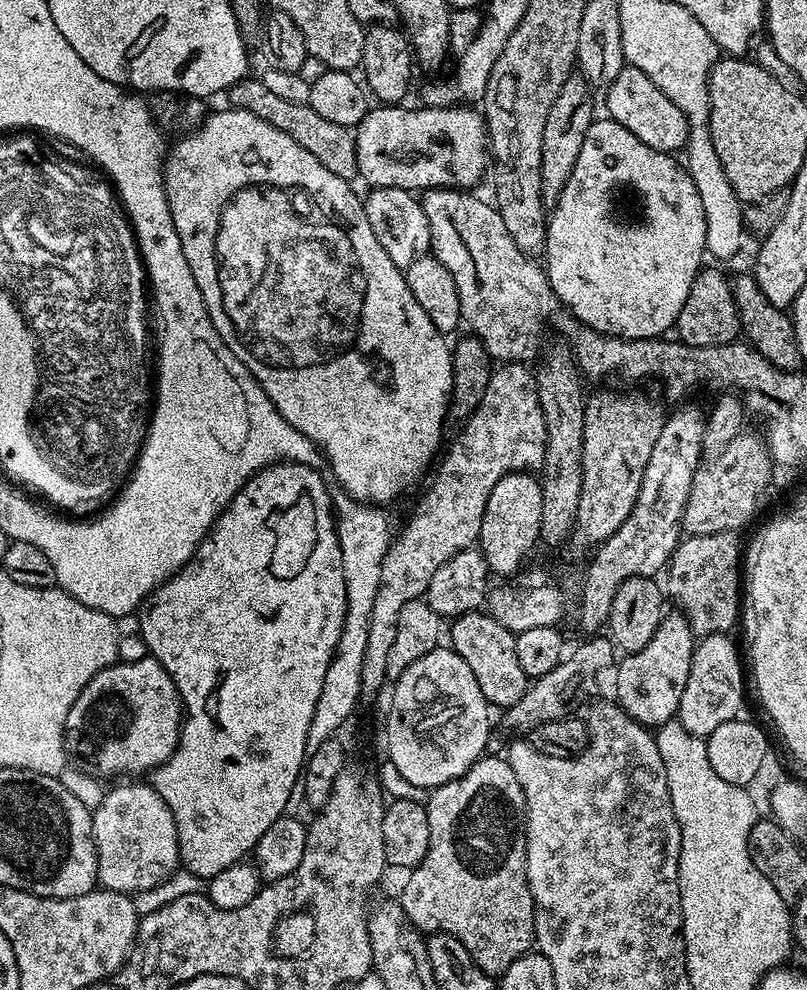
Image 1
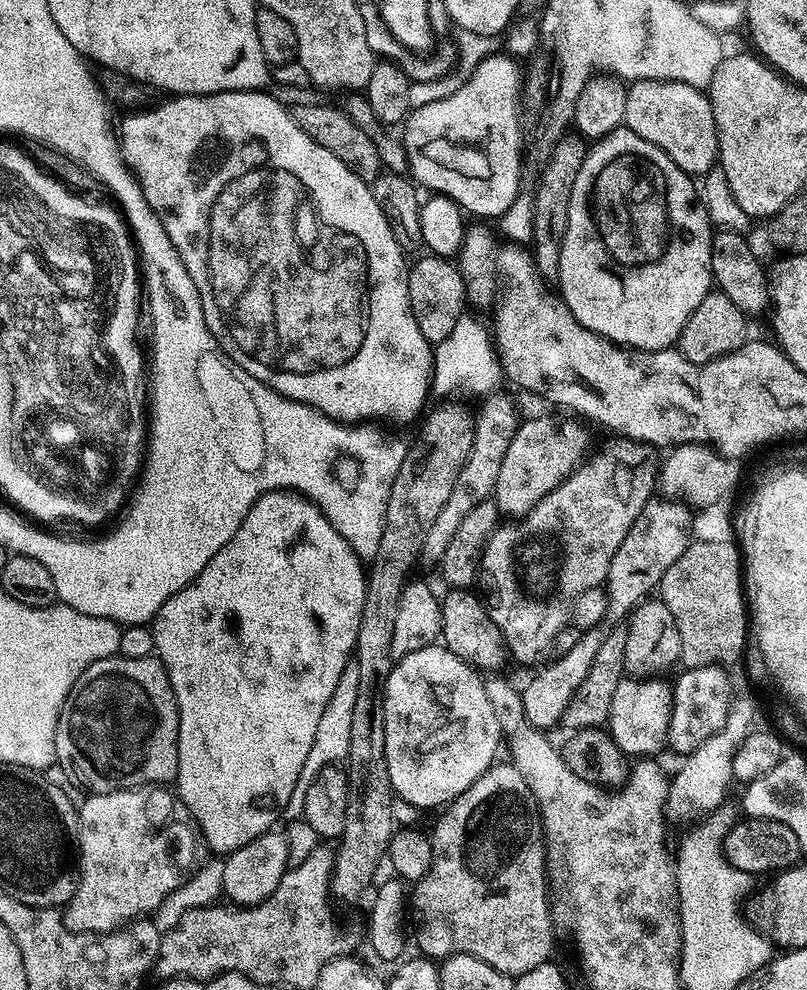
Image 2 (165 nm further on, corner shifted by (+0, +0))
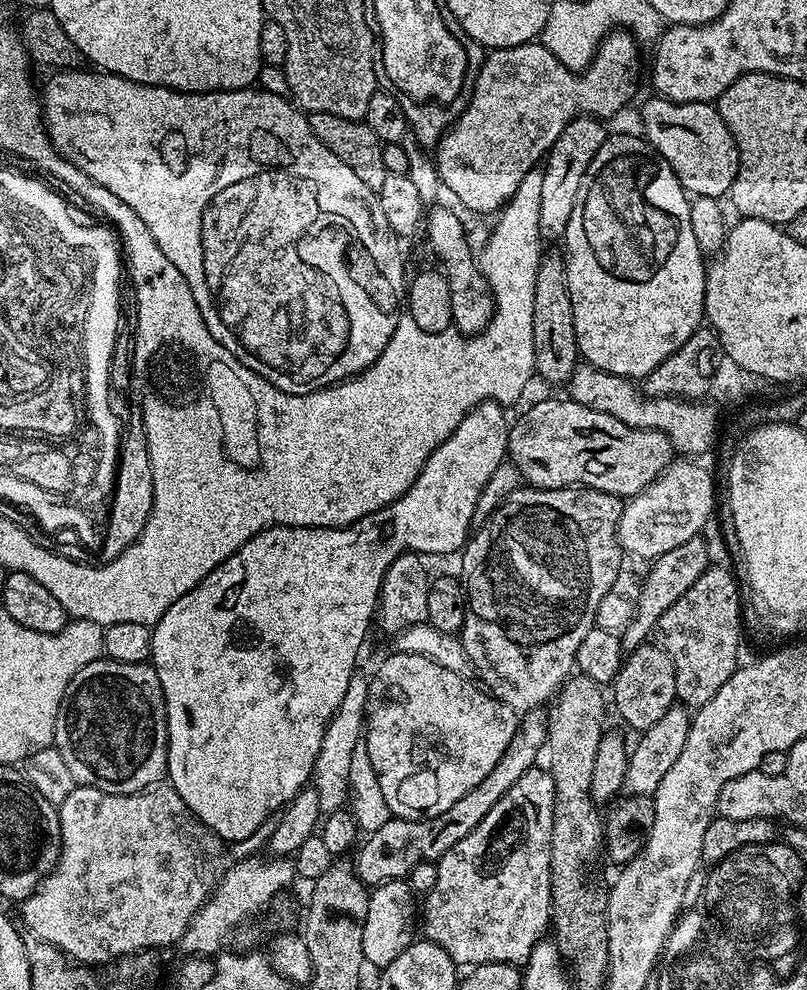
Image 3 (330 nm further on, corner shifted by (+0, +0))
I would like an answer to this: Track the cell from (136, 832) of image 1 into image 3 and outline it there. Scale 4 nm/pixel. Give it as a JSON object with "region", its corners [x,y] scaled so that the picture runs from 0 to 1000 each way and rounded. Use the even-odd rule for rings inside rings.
{"region":[[[200,790],[155,804],[94,794],[72,819],[74,865],[68,877],[24,914],[29,936],[66,954],[86,971],[110,976],[227,951],[243,921],[268,900],[279,881],[280,853],[226,810],[212,791]]]}

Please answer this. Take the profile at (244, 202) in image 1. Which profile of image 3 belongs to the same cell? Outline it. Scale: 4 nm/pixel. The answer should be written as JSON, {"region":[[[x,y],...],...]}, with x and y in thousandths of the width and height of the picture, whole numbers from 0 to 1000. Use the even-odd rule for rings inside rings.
{"region":[[[74,71],[52,89],[52,116],[64,140],[64,146],[97,172],[112,176],[116,184],[131,188],[181,224],[181,232],[191,236],[191,244],[221,269],[226,281],[245,305],[245,313],[265,341],[300,370],[315,374],[333,384],[341,392],[358,398],[379,398],[397,392],[406,392],[423,384],[434,384],[455,374],[470,362],[478,345],[491,332],[493,316],[503,303],[503,279],[501,259],[496,256],[497,239],[483,232],[483,224],[473,217],[473,208],[467,195],[452,188],[449,180],[419,160],[409,156],[399,143],[384,131],[382,117],[366,104],[351,101],[337,93],[299,91],[295,93],[217,93],[213,89],[193,89],[188,85],[172,85],[128,71]]]}

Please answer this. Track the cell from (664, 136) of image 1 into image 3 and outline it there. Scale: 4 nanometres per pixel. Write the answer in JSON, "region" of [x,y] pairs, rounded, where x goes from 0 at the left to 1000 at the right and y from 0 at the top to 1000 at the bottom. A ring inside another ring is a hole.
{"region":[[[809,96],[794,111],[797,140],[835,172],[849,194],[857,198],[897,200],[907,193],[917,161],[910,139],[881,104],[835,103]]]}

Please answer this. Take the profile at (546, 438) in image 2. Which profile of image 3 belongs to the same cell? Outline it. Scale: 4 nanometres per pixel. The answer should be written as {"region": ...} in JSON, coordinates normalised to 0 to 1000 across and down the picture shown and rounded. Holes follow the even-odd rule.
{"region":[[[706,402],[669,404],[641,422],[629,434],[628,464],[644,477],[644,484],[660,493],[708,493],[722,491],[755,497],[770,503],[791,500],[823,478],[835,465],[835,454],[825,438],[804,432],[782,432],[756,418],[721,410]]]}

